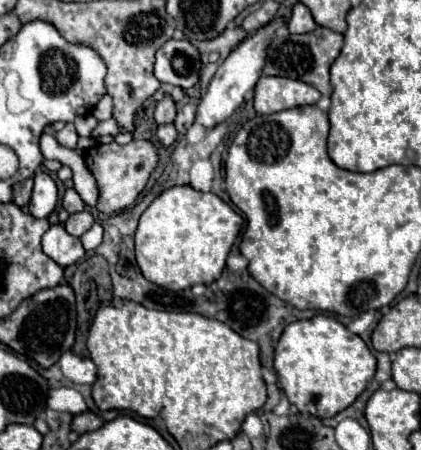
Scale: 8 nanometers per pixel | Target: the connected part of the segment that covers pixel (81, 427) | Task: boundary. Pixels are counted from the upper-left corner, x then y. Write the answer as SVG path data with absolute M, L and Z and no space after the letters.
M84 411L84 413L78 413L78 415L74 415L74 419L72 419L72 429L76 431L76 433L86 433L86 431L94 431L94 429L98 429L98 427L102 427L102 417L98 417L96 413L92 413L92 411Z

